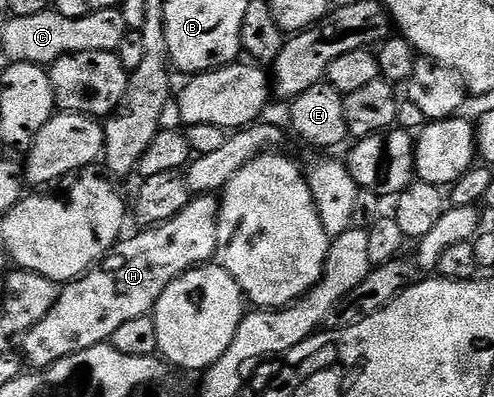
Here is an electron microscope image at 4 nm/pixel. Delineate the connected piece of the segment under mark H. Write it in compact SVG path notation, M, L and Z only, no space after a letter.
M198 194L191 199L188 206L176 218L158 225L156 228L138 230L138 233L129 240L123 238L110 249L110 252L97 266L79 276L76 280L71 280L61 285L56 306L48 310L48 314L28 334L22 339L21 355L25 363L31 369L41 370L76 354L80 350L88 350L97 344L105 344L116 334L124 322L131 318L149 316L153 313L156 302L164 290L176 278L180 278L188 270L201 268L203 264L211 263L215 259L218 250L218 210L220 200L214 194Z

